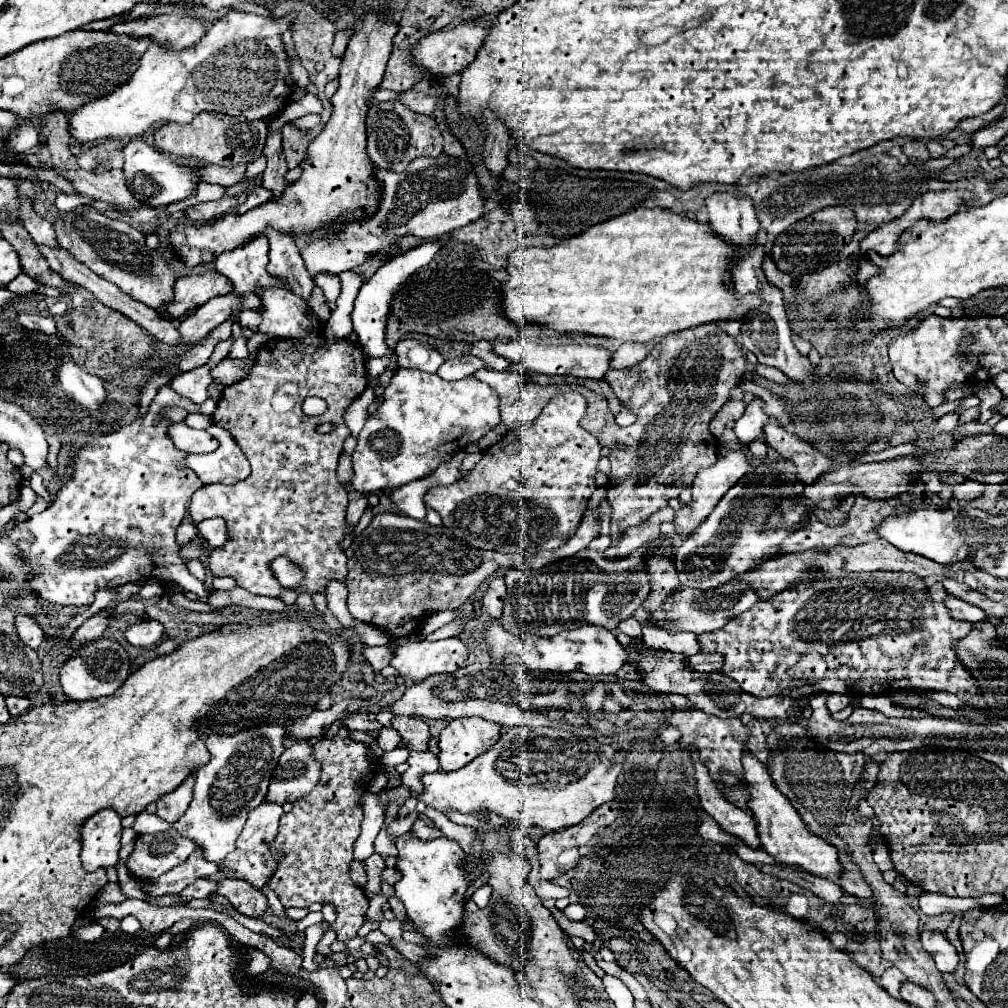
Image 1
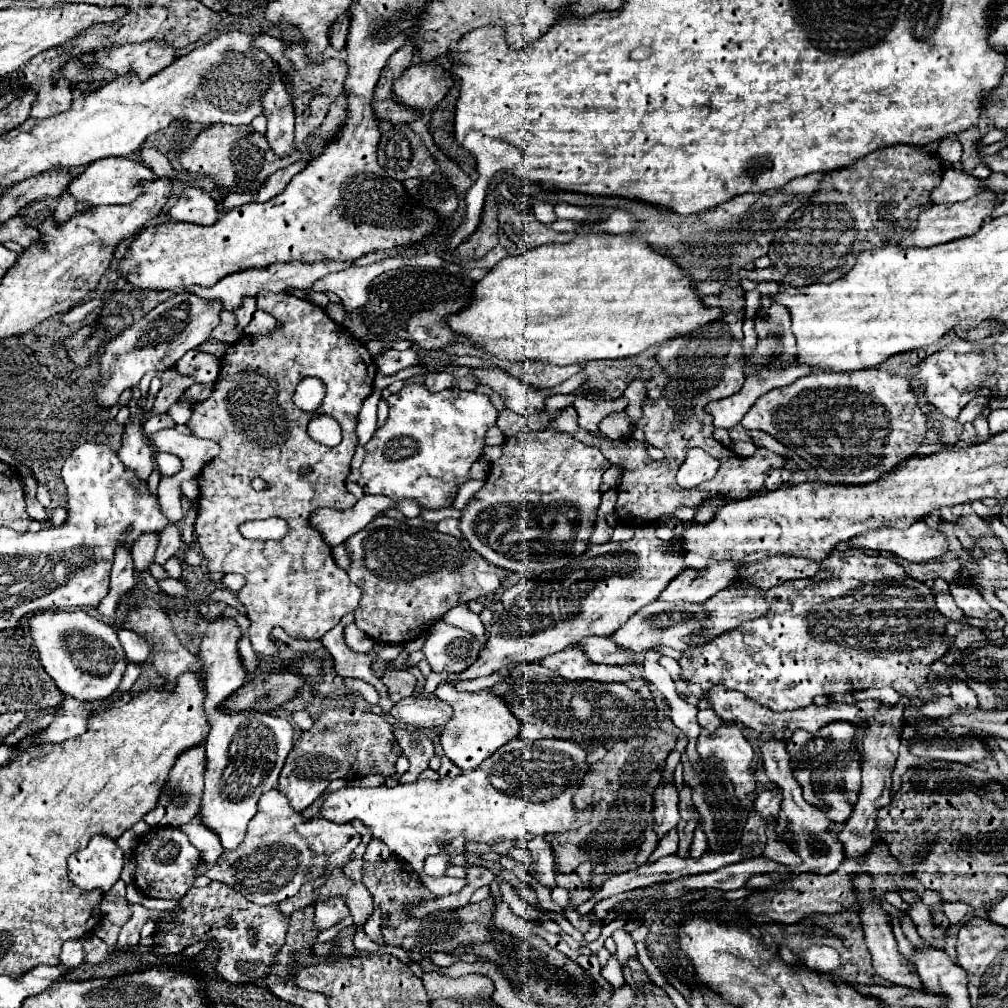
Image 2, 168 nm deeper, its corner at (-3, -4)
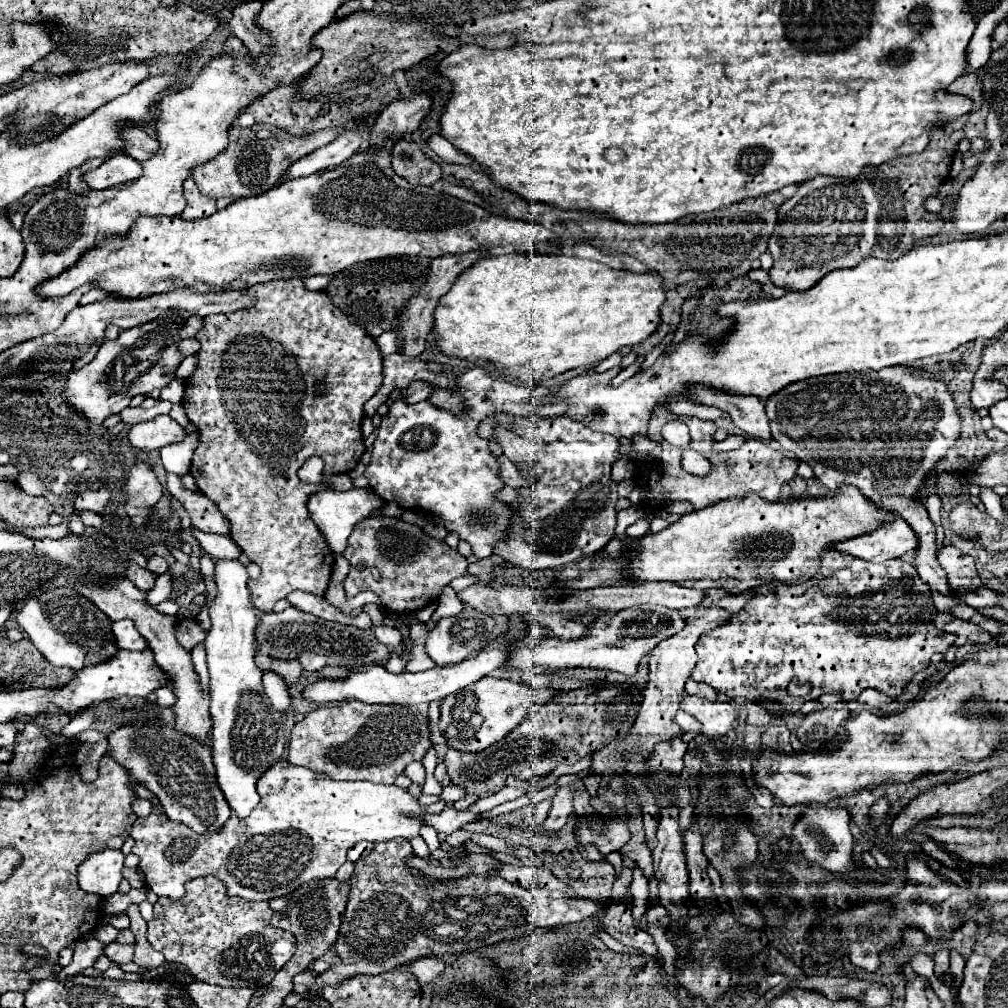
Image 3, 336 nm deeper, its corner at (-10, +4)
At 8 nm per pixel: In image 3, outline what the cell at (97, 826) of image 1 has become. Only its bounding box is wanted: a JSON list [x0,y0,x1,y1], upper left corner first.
[77,849,125,897]

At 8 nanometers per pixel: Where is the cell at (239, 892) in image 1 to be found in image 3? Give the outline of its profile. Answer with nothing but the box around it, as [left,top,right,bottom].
[147,877,295,989]

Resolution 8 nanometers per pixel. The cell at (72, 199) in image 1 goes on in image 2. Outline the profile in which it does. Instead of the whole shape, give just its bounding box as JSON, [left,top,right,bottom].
[68,157,154,205]

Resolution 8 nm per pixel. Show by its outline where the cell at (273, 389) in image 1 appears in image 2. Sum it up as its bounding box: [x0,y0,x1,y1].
[188,291,376,657]

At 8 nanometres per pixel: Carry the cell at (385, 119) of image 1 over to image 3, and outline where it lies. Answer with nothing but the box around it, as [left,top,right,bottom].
[391,137,441,185]

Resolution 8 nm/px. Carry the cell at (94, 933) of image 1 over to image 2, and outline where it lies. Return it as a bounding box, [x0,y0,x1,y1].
[60,939,84,967]

